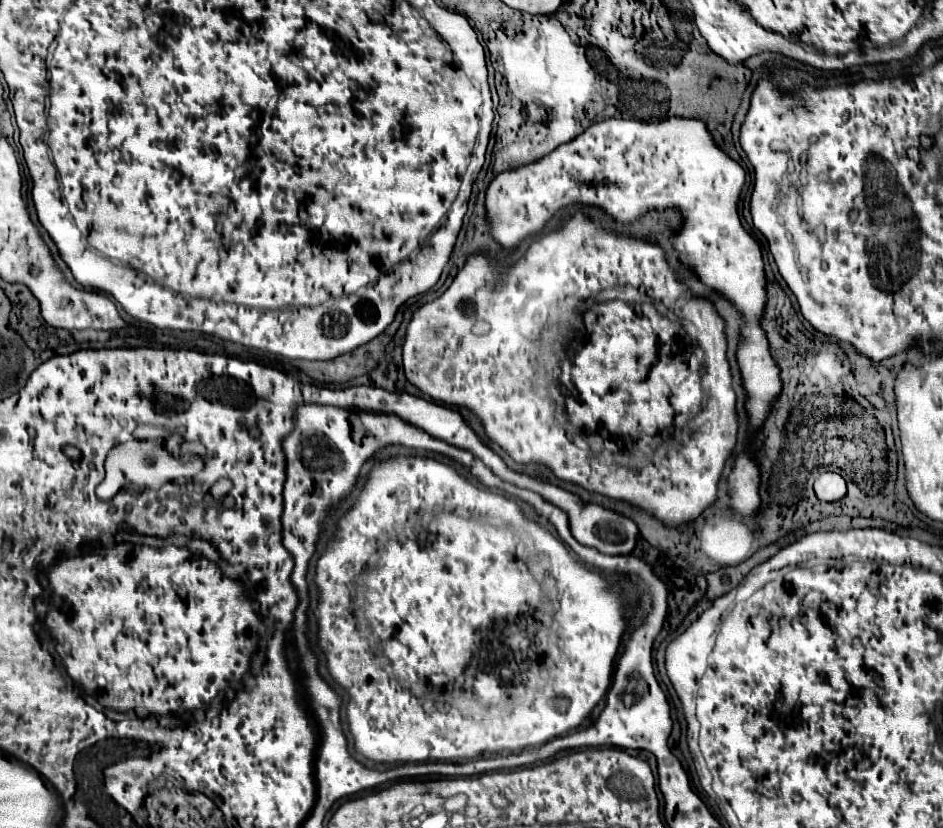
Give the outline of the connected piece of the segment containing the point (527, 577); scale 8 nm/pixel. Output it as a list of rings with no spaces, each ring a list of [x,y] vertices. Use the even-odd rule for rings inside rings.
[[[394,458],[394,460],[382,462],[382,464],[374,464],[374,470],[370,472],[367,480],[365,482],[360,480],[344,501],[349,505],[345,506],[342,511],[338,506],[338,514],[331,517],[325,524],[324,532],[316,545],[316,552],[310,559],[308,566],[307,582],[311,591],[312,605],[318,603],[318,588],[320,588],[320,606],[316,612],[318,624],[320,624],[320,650],[328,658],[328,670],[334,676],[334,680],[338,684],[342,684],[350,694],[350,704],[346,706],[346,712],[348,712],[348,726],[354,736],[354,746],[366,758],[376,760],[376,762],[398,762],[398,764],[428,762],[428,760],[467,762],[479,757],[510,754],[510,752],[520,752],[524,748],[540,746],[556,736],[562,736],[562,734],[578,728],[610,686],[614,658],[618,654],[618,644],[628,628],[626,620],[624,620],[624,611],[628,618],[641,619],[644,614],[646,615],[650,611],[652,605],[651,595],[647,589],[645,589],[645,601],[639,601],[638,590],[629,578],[612,584],[604,582],[600,578],[600,574],[584,568],[584,564],[578,562],[578,559],[566,549],[565,544],[556,540],[559,539],[557,536],[546,532],[536,522],[530,522],[528,518],[524,518],[520,508],[516,506],[516,502],[502,498],[502,495],[460,476],[456,470],[464,471],[462,465],[458,463],[449,463],[449,465],[454,468],[450,468],[442,462],[430,460],[430,458]],[[424,512],[432,512],[430,518],[424,518],[428,532],[424,532],[424,536],[416,536],[410,528],[410,523],[415,523],[416,518],[422,518]],[[374,552],[378,552],[378,566],[374,570],[368,570],[368,560]],[[512,576],[518,582],[514,598],[510,598],[510,600],[508,600],[508,596],[496,598],[496,594],[492,596],[490,592],[486,592],[488,582],[484,586],[484,578],[510,580]],[[625,601],[636,607],[627,605],[624,610]],[[556,622],[560,625],[558,628],[560,654],[554,660],[548,660],[548,658],[534,660],[532,654],[536,650],[556,648],[556,644],[552,644],[552,632],[556,632]],[[402,682],[408,682],[414,688],[418,686],[418,690],[404,690]]]

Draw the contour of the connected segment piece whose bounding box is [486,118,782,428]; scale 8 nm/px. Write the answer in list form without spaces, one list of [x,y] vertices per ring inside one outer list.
[[[610,118],[610,120],[602,120],[602,122],[592,124],[592,126],[590,126],[584,134],[580,134],[576,140],[572,140],[572,142],[568,142],[568,144],[562,144],[560,148],[556,148],[556,150],[554,150],[552,154],[548,154],[546,158],[542,158],[542,160],[538,160],[538,162],[534,162],[534,164],[530,164],[530,166],[522,166],[522,168],[516,168],[516,170],[508,170],[508,172],[498,174],[498,176],[492,180],[492,184],[488,186],[488,190],[486,190],[486,208],[488,208],[490,228],[492,228],[494,238],[496,238],[504,248],[512,250],[514,246],[518,246],[518,244],[526,238],[526,234],[532,234],[532,232],[542,230],[542,226],[554,216],[554,212],[556,212],[558,208],[568,206],[568,204],[574,204],[574,202],[594,204],[594,206],[602,208],[604,212],[608,212],[610,216],[614,216],[618,222],[632,222],[632,220],[636,220],[636,218],[638,218],[644,210],[648,210],[648,208],[670,208],[670,206],[678,206],[680,212],[682,212],[682,216],[684,216],[684,228],[674,236],[674,248],[680,252],[680,256],[682,256],[684,262],[688,262],[688,264],[694,266],[694,270],[698,272],[698,276],[702,278],[702,282],[704,282],[706,286],[710,286],[710,288],[722,292],[724,298],[728,298],[730,302],[734,302],[736,308],[744,314],[746,328],[742,330],[742,344],[738,346],[738,362],[740,362],[742,376],[744,376],[746,390],[748,390],[748,404],[746,404],[746,408],[748,408],[748,414],[750,414],[750,424],[752,424],[752,428],[760,428],[760,424],[764,422],[764,416],[768,416],[768,404],[772,404],[772,400],[774,400],[774,398],[780,394],[780,390],[782,390],[782,380],[778,378],[778,376],[780,376],[780,368],[776,366],[776,362],[772,360],[772,356],[770,356],[770,352],[768,352],[768,340],[766,340],[764,332],[762,332],[760,326],[758,326],[758,318],[760,318],[760,314],[762,314],[762,310],[764,310],[764,300],[766,300],[766,290],[764,290],[766,278],[764,278],[764,264],[762,264],[760,246],[758,246],[758,242],[742,228],[740,218],[738,218],[738,212],[736,212],[736,202],[738,202],[738,194],[740,194],[742,186],[744,186],[744,170],[742,170],[742,166],[736,164],[726,152],[722,152],[722,150],[714,144],[710,132],[706,132],[704,122],[700,122],[700,120],[684,120],[684,118],[668,118],[668,120],[660,122],[660,124],[642,124],[642,122],[636,122],[636,120]]]

